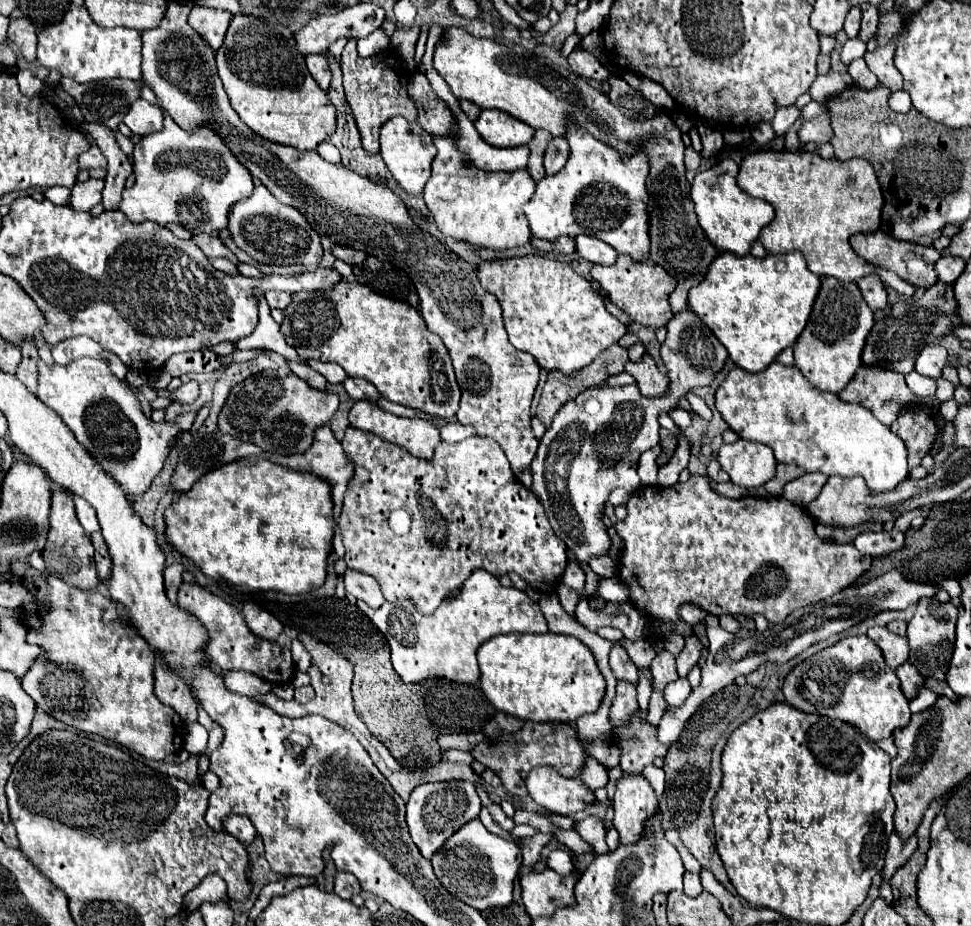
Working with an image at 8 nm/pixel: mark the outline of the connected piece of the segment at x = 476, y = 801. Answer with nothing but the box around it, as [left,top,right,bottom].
[407,781,481,859]

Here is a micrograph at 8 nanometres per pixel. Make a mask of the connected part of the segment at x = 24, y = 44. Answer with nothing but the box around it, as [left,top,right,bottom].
[7,19,37,61]

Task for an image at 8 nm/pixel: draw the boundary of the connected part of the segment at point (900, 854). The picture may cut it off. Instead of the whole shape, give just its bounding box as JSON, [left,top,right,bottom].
[881,833,917,881]

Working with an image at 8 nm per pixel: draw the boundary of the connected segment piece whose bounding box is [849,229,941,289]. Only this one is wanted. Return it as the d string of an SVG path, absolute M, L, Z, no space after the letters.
M881 229L873 231L873 233L855 233L849 239L849 243L851 243L853 251L861 259L865 259L869 265L897 273L903 281L911 283L913 287L925 287L925 289L929 289L937 281L937 273L935 273L933 265L937 263L937 259L941 257L941 253L937 249L933 249L933 247L923 247L923 245L917 245L917 243L895 239L893 235L889 235L889 233L881 231Z

